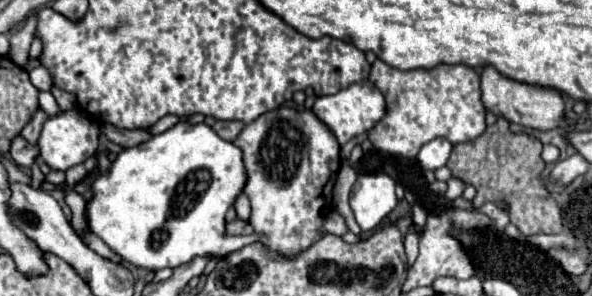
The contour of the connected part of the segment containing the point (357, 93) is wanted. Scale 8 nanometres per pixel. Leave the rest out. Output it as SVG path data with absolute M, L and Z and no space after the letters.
M363 80L359 84L351 84L345 90L339 90L337 94L317 98L313 104L313 114L331 128L331 132L337 136L337 142L343 146L351 138L371 130L385 116L385 98L371 80Z

